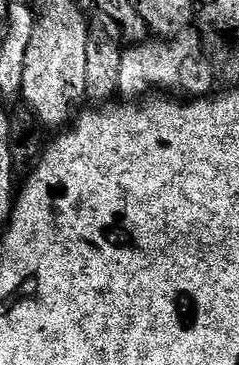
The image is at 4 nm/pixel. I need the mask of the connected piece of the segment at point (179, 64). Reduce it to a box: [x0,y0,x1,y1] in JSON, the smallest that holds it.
[118,30,214,101]

